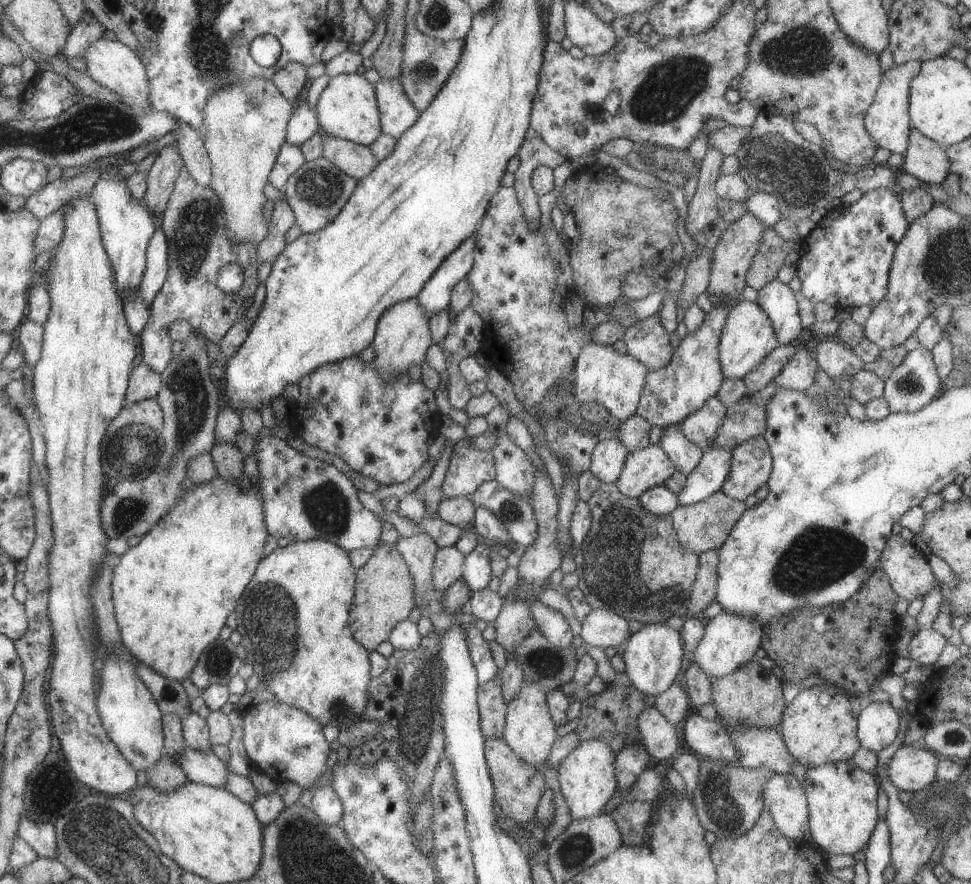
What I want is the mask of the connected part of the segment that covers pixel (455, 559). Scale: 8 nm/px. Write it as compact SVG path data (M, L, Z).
M455 546L438 548L431 570L433 588L443 591L453 580L462 578L463 560L464 555Z

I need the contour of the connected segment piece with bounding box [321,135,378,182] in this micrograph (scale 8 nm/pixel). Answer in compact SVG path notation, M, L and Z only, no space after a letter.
M322 136L322 156L340 172L356 182L367 176L378 164L369 146L359 145L346 139Z

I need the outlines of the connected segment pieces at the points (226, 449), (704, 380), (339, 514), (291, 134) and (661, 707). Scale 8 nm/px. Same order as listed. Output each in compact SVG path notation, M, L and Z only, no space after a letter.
M217 442L208 454L213 460L217 475L223 480L237 480L243 474L244 455L231 442Z
M727 304L713 307L711 312L705 314L699 328L695 332L688 332L681 340L671 354L671 360L663 368L647 372L634 415L647 420L650 426L662 429L681 423L689 414L701 408L707 398L716 396L724 380L718 360L719 336L729 310Z
M269 434L261 436L255 458L263 524L274 539L287 538L290 543L325 540L347 553L379 545L382 522L373 512L363 508L357 498L358 490L331 464L308 458L293 450L286 440Z
M303 100L301 104L297 104L293 108L293 114L286 127L285 141L287 144L295 144L295 146L301 146L303 142L306 142L309 138L312 138L317 134L317 130L320 130L319 124L317 124L317 114L315 110L307 104L307 101Z
M675 684L655 698L654 708L673 726L686 719L692 711L687 694Z

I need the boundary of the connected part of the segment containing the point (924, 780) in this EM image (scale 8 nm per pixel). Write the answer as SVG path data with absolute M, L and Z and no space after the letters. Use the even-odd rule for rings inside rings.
M900 745L887 760L887 780L899 791L915 793L936 780L938 757L930 750Z

